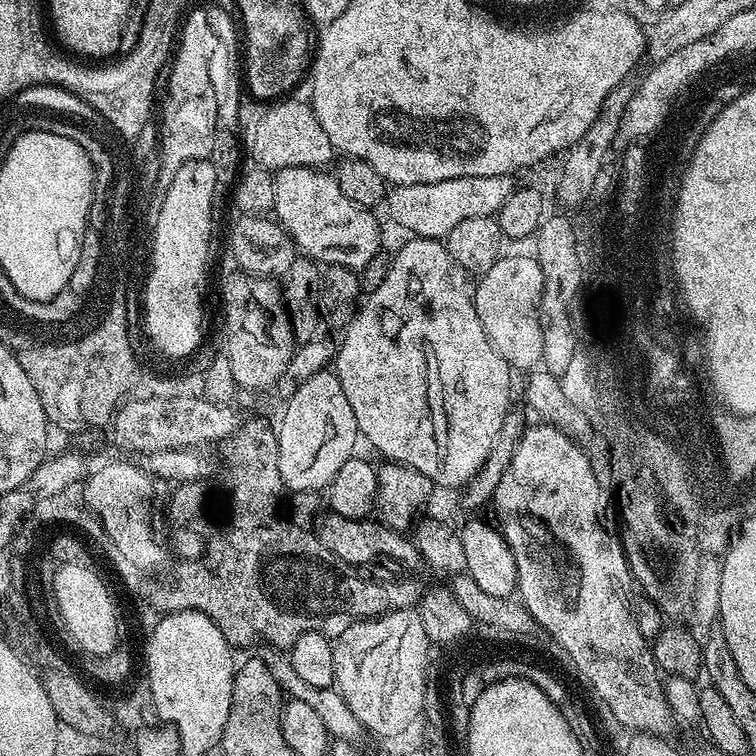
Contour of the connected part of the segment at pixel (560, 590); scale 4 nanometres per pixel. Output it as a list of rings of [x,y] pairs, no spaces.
[[[536,422],[538,424],[525,427],[521,434],[520,440],[517,442],[517,448],[514,450],[513,458],[506,467],[506,472],[502,475],[497,489],[494,490],[490,501],[490,508],[496,511],[495,523],[498,525],[501,534],[504,536],[506,546],[512,555],[512,561],[516,567],[516,592],[523,597],[525,606],[529,610],[532,618],[540,620],[544,627],[553,632],[557,640],[564,644],[565,648],[572,653],[573,659],[576,659],[580,668],[583,668],[585,676],[593,680],[596,688],[599,688],[600,695],[611,704],[624,723],[636,725],[636,727],[650,728],[655,732],[664,732],[671,737],[674,732],[672,725],[672,704],[668,701],[664,694],[664,684],[661,673],[656,667],[656,659],[652,657],[652,650],[649,641],[642,638],[642,634],[638,634],[638,622],[636,621],[636,613],[634,611],[634,595],[632,596],[632,587],[634,590],[634,581],[631,572],[628,570],[628,557],[623,551],[614,547],[614,540],[608,537],[606,529],[600,525],[600,482],[596,478],[596,472],[592,469],[592,464],[588,461],[588,456],[583,452],[581,445],[577,441],[554,424],[545,422]]]

